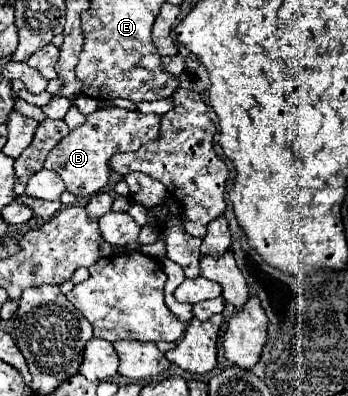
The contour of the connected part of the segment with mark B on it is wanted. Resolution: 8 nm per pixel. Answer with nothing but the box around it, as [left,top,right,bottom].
[46,109,160,197]

